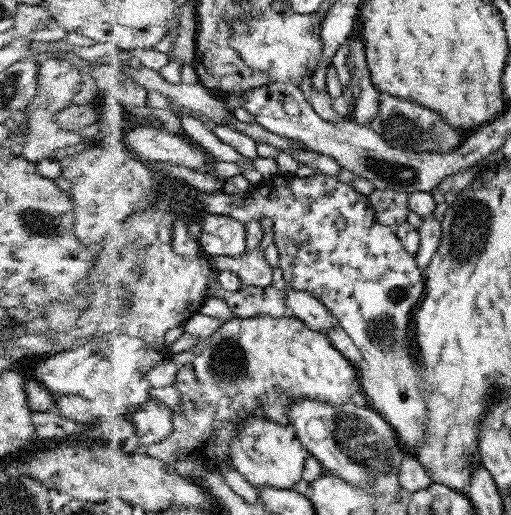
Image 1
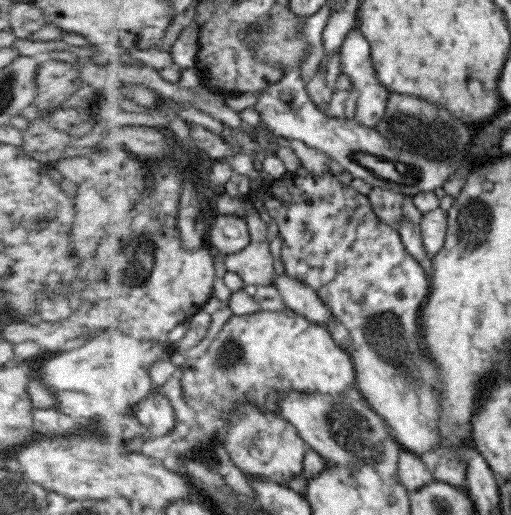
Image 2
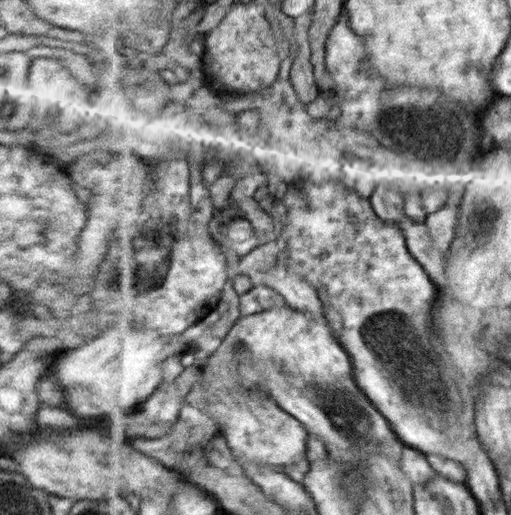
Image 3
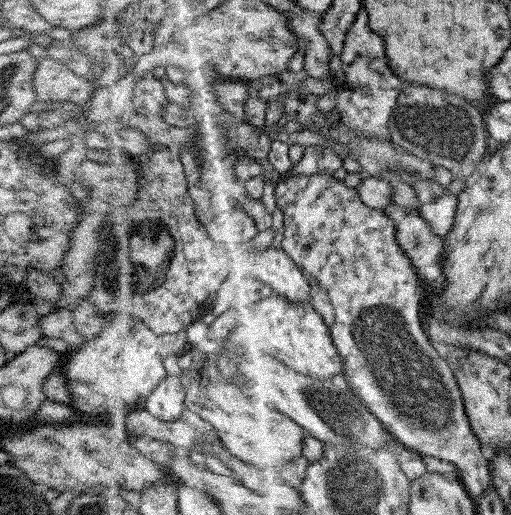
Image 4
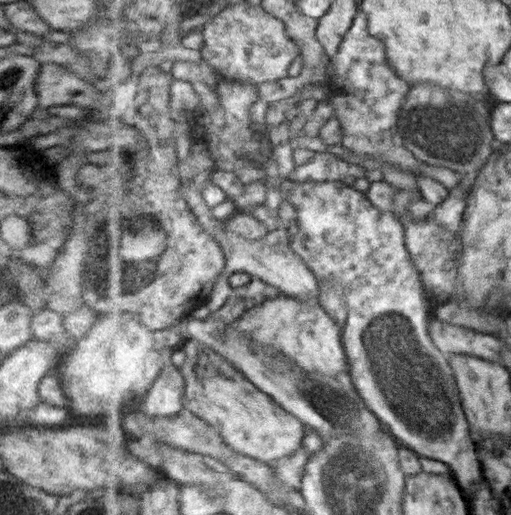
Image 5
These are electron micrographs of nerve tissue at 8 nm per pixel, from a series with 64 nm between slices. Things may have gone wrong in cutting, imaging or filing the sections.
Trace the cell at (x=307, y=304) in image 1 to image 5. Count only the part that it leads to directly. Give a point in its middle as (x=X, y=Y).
(x=281, y=265)

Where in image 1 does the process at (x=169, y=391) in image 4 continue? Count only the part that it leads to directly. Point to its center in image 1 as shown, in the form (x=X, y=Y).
(x=156, y=423)

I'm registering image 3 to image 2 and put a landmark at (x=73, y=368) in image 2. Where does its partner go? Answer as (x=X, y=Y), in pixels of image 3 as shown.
(x=80, y=367)

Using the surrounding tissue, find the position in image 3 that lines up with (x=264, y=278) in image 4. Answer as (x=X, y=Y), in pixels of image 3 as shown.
(x=272, y=286)

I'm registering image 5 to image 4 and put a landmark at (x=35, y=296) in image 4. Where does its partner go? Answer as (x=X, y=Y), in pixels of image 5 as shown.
(x=25, y=298)

